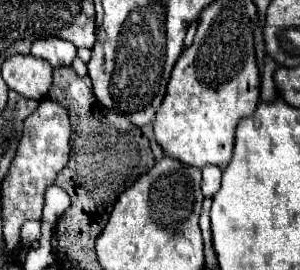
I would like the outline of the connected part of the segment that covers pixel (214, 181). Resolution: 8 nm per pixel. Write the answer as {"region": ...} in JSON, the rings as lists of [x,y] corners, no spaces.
{"region":[[[206,165],[202,169],[204,197],[214,197],[214,193],[220,189],[220,177],[222,177],[222,169],[218,165]]]}

